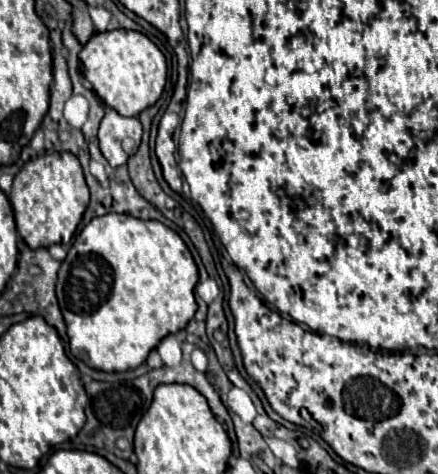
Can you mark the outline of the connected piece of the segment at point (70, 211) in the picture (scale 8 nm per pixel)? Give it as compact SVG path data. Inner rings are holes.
M48 153L28 161L14 177L14 185L10 193L18 235L26 241L30 249L50 247L54 243L68 247L88 207L88 197L90 193L76 155Z

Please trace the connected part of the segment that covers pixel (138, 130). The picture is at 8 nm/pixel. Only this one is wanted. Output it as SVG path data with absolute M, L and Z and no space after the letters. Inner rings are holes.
M106 109L106 115L98 129L100 151L112 167L120 167L136 153L142 137L142 125L138 117L122 117L114 109Z

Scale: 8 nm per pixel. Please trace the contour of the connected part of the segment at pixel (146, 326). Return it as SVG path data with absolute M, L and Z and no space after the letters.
M118 213L94 217L74 239L56 281L56 297L68 327L72 355L98 371L136 369L166 335L178 333L194 317L198 309L194 299L196 283L198 267L192 253L170 227L160 221L144 221Z

